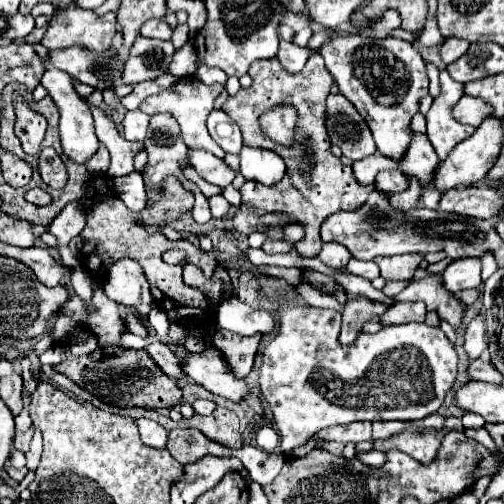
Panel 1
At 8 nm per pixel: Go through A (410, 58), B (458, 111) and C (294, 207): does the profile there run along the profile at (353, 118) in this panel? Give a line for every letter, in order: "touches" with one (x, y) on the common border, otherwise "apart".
A: touches (362, 117)
B: apart
C: touches (324, 120)

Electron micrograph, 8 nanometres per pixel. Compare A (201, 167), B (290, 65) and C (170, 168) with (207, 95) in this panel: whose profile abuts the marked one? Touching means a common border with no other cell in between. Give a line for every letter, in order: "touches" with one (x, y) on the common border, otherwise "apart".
A: touches (208, 151)
B: apart
C: touches (177, 122)

